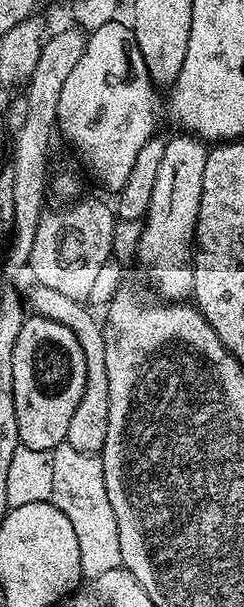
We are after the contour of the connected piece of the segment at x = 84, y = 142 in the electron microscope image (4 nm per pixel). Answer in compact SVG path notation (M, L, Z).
M113 21L106 25L89 32L86 48L84 49L84 57L80 57L80 61L76 61L76 66L72 68L72 73L68 73L68 81L64 81L64 89L60 89L60 105L58 106L58 122L56 124L57 130L66 134L66 139L72 146L78 150L78 159L86 166L86 171L103 187L106 191L121 192L125 188L128 181L128 173L134 171L136 165L136 157L140 154L140 149L144 149L144 145L149 139L155 138L156 131L154 131L154 118L158 115L158 95L156 84L150 78L150 69L144 65L144 57L140 45L136 45L136 37L133 30L129 26L126 27L121 21Z

